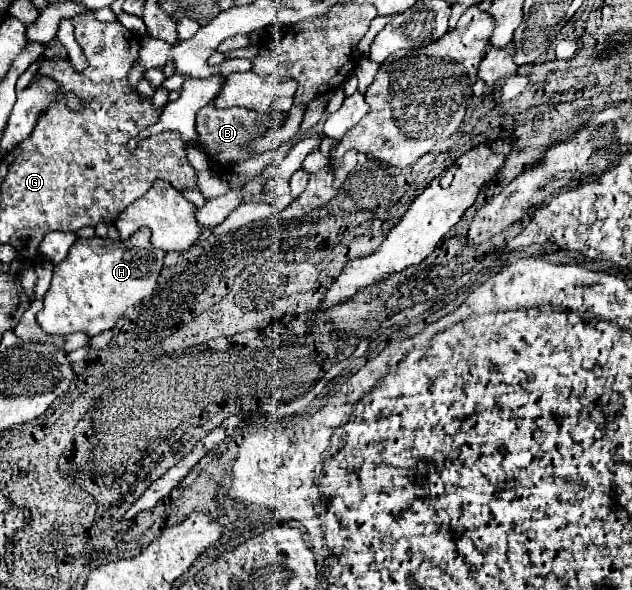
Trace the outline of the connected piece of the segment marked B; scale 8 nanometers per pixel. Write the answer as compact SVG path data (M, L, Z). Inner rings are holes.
M211 101L197 113L197 135L199 135L197 147L207 155L215 173L229 175L235 169L235 165L249 161L257 155L255 151L249 149L249 143L267 133L267 127L265 127L267 121L269 121L269 115L251 111L245 107L219 109L215 107L215 101Z

